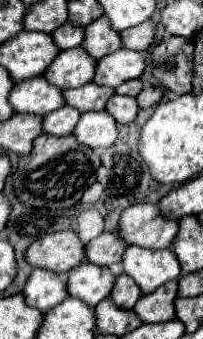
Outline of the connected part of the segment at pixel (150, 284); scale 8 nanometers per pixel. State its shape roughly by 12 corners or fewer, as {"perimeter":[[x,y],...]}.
{"perimeter":[[130,245],[122,257],[144,295],[180,277],[170,249]]}

